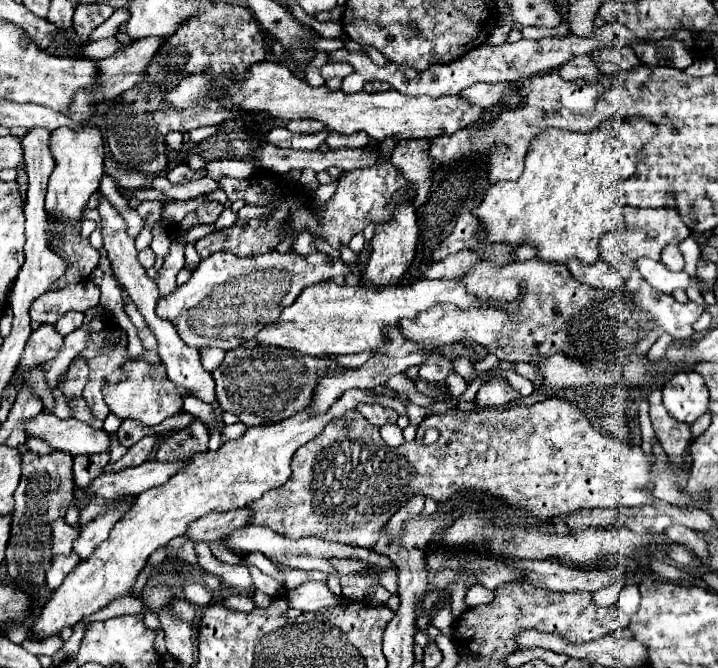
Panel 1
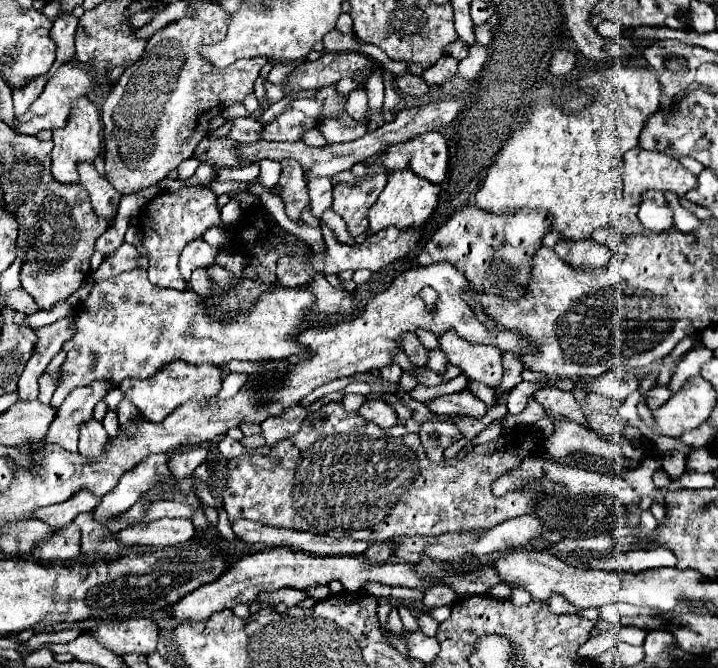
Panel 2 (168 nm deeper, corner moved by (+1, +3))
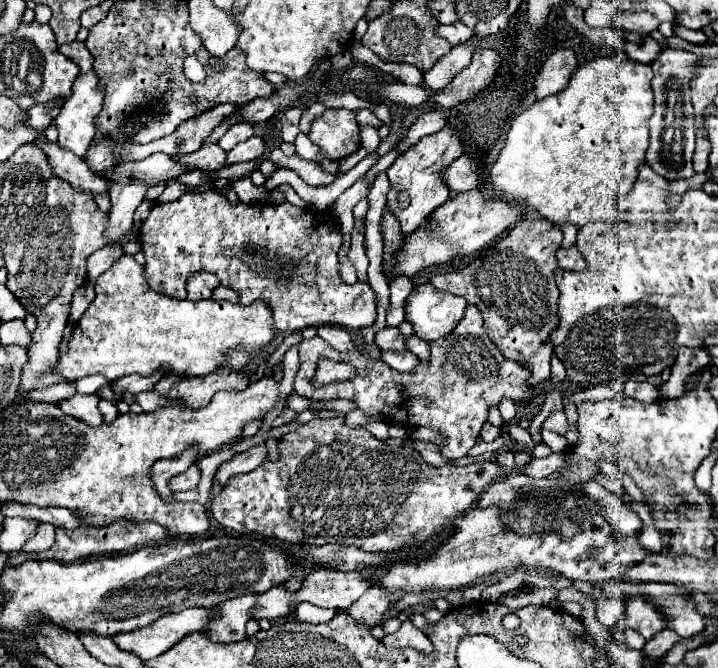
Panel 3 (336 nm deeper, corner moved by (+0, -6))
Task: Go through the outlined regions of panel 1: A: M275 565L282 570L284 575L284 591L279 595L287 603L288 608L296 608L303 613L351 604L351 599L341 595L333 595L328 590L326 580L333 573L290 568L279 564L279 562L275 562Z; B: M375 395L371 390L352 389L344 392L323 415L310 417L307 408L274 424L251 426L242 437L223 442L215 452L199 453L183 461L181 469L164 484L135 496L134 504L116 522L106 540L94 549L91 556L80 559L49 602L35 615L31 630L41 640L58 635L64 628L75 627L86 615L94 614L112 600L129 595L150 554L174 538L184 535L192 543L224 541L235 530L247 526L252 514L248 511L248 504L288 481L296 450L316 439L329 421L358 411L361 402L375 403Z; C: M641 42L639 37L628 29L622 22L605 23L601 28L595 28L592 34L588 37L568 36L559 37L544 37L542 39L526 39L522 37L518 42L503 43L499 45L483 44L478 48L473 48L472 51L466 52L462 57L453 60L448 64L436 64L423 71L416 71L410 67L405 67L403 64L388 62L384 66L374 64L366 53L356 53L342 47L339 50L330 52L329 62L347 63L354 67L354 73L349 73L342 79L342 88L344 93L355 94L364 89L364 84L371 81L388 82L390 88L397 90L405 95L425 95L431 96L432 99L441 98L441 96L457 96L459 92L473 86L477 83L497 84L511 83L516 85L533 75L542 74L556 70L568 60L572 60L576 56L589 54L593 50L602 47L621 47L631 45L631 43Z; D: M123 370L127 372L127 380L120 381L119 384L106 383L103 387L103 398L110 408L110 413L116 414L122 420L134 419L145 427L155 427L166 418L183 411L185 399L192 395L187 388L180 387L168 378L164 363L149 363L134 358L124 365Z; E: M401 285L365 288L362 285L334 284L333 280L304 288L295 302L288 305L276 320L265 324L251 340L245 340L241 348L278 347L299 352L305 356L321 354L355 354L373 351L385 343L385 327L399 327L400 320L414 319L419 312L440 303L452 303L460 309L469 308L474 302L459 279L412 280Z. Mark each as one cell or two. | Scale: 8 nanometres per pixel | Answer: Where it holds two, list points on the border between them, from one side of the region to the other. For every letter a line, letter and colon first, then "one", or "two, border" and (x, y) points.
A: two, border (325, 583), (308, 580), (298, 587), (284, 590)
B: two, border (246, 507), (205, 513), (196, 520), (193, 520), (183, 534)
C: one
D: one
E: one

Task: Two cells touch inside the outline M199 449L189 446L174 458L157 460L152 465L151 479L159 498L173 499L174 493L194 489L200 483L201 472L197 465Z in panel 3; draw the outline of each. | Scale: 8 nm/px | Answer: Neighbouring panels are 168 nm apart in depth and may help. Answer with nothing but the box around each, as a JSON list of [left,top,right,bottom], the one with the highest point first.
[[151,446,199,499],[168,463,201,493]]

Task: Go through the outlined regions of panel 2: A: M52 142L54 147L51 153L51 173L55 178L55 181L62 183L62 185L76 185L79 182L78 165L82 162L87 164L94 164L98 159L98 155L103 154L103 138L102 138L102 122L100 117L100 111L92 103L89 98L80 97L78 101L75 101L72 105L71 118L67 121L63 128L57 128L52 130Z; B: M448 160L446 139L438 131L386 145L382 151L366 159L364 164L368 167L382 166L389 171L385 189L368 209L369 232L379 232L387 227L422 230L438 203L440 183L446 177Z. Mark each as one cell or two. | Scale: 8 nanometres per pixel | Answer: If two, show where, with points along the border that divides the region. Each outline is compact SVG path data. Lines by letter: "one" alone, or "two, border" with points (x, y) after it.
A: one
B: two, border (389, 172), (408, 167), (418, 176), (439, 184)

